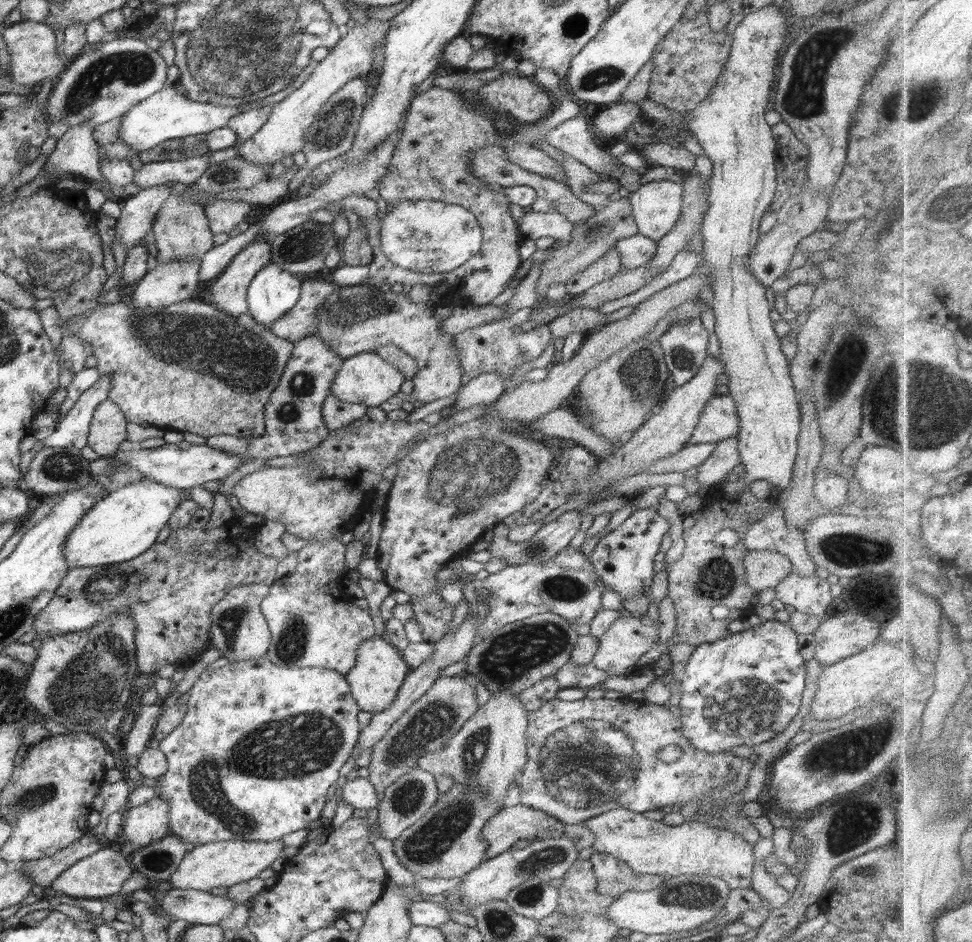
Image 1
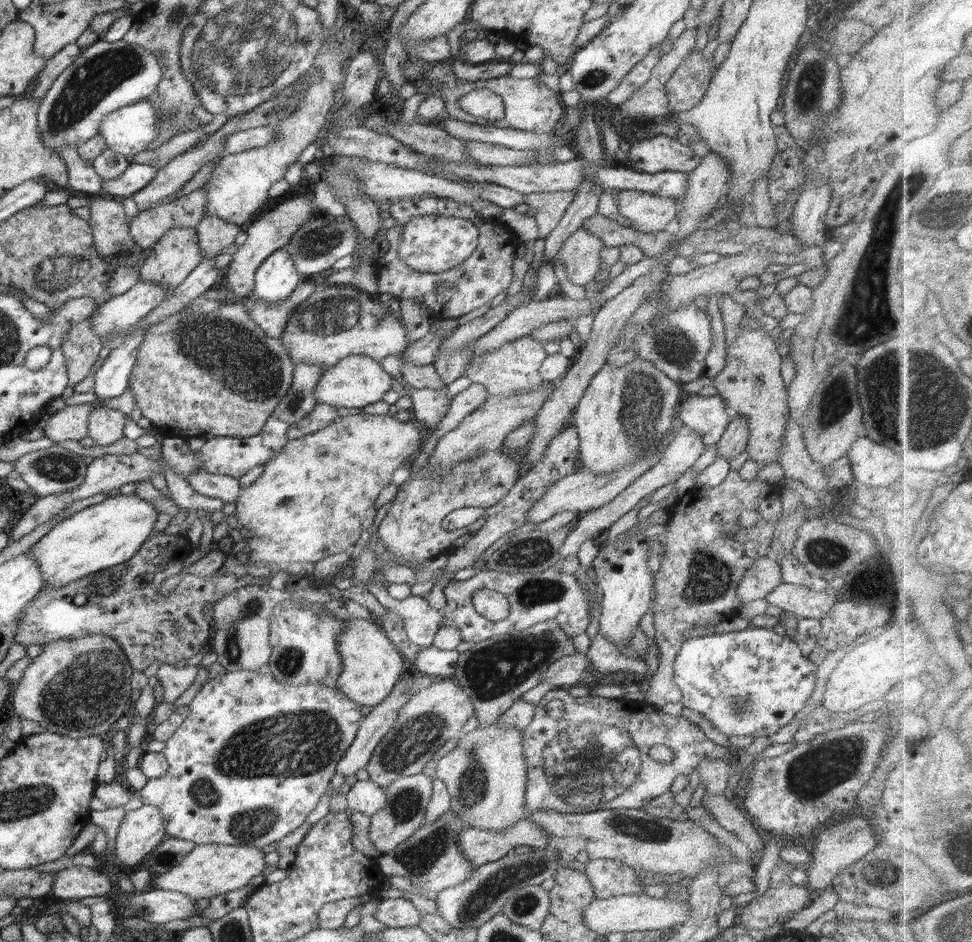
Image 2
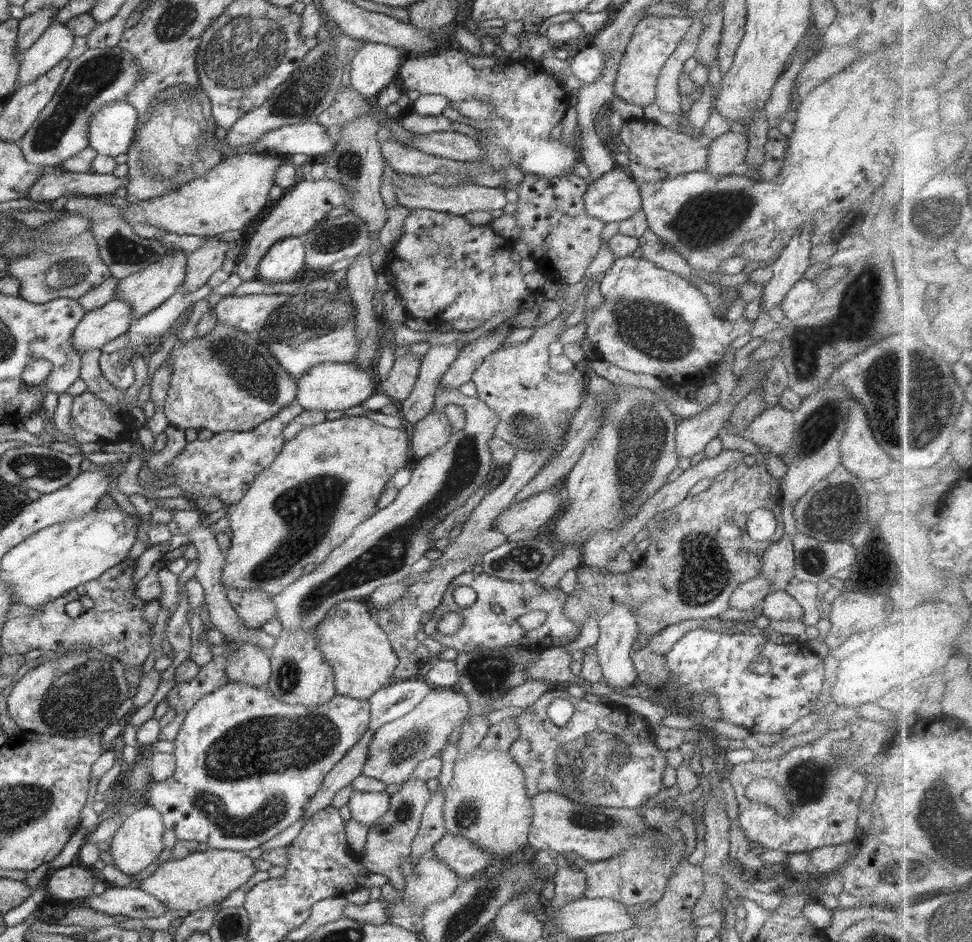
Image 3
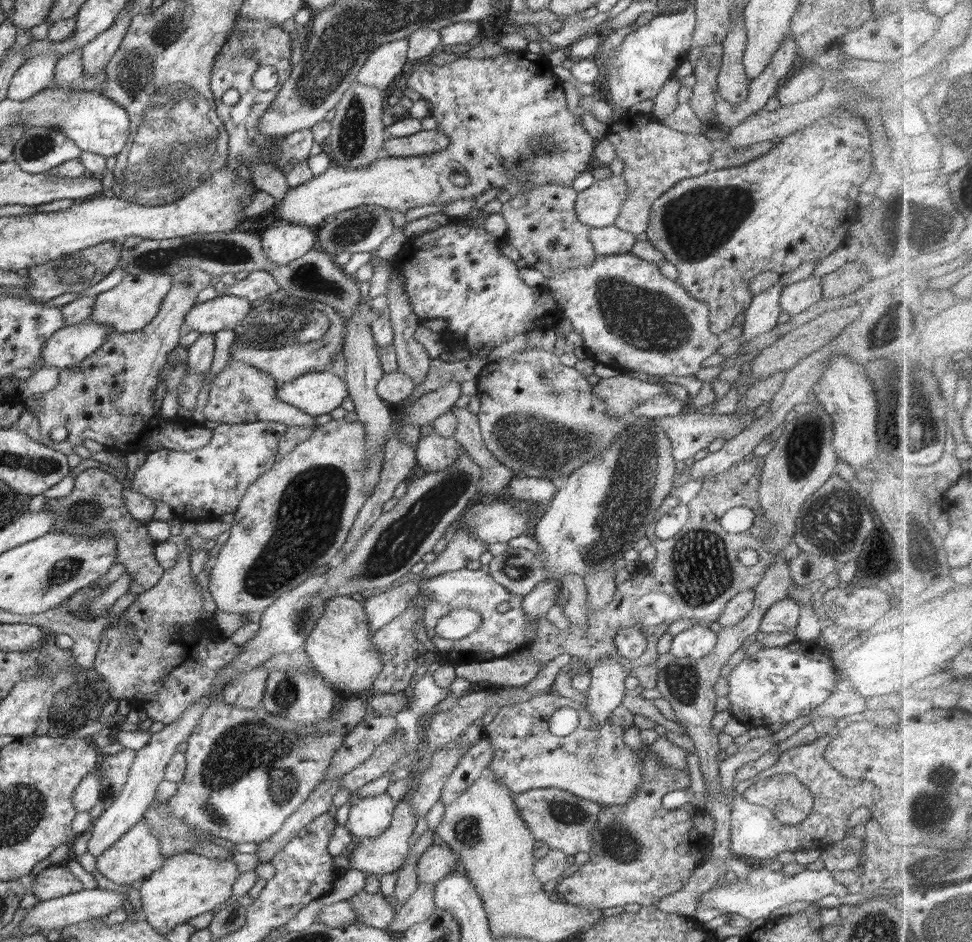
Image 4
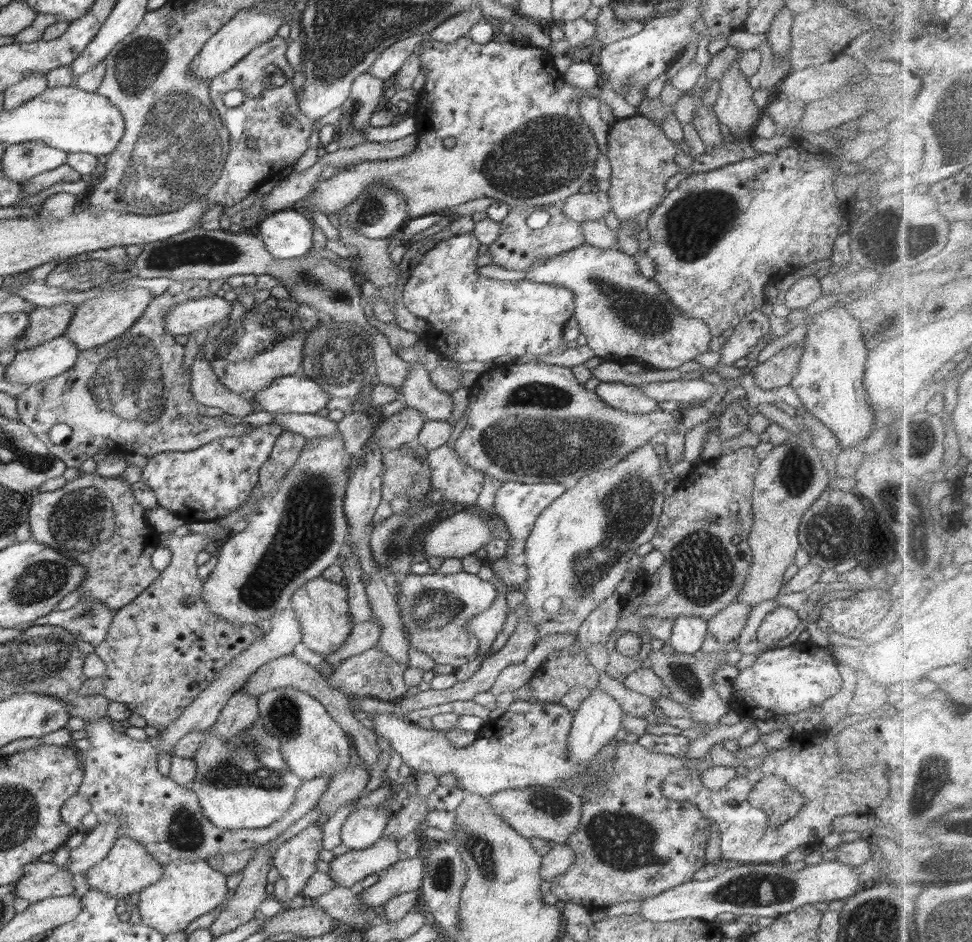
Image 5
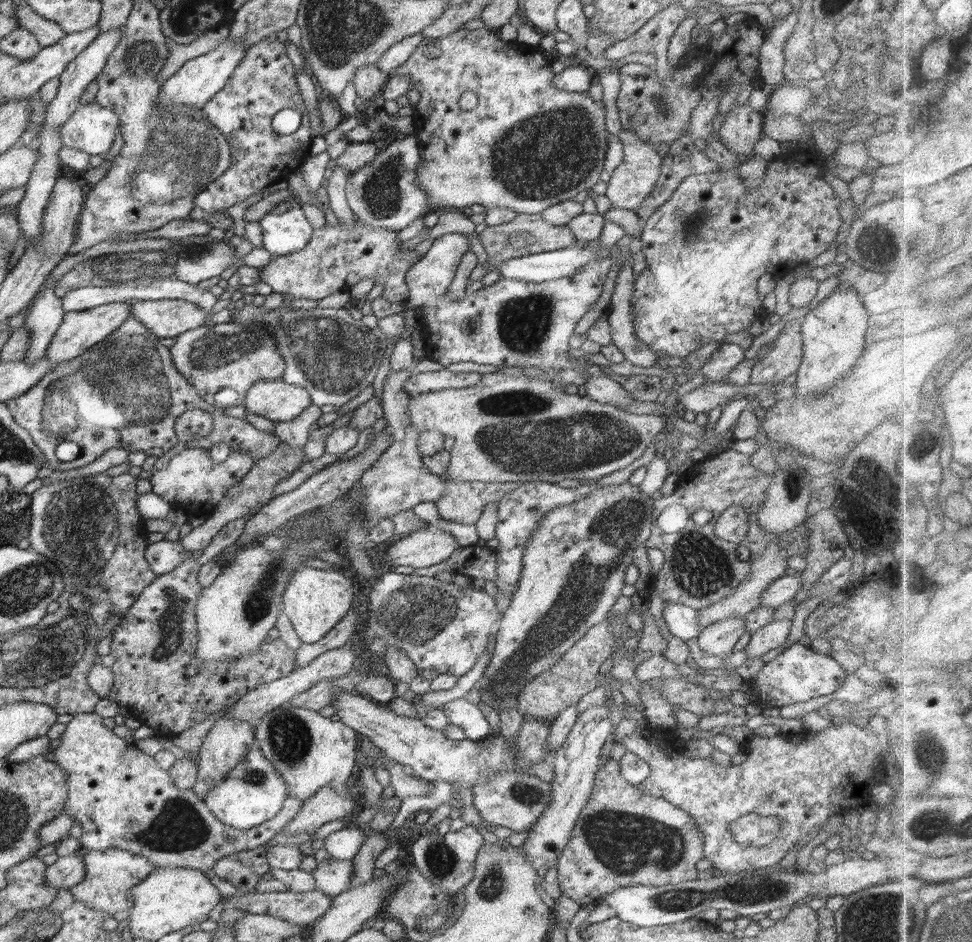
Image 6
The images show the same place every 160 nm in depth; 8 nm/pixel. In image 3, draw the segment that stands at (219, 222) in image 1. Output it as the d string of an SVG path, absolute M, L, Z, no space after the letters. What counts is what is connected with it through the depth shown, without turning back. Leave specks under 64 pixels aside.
M217 236L204 238L205 241L203 245L187 257L187 271L179 288L179 292L195 292L195 290L205 286L206 282L208 282L208 278L210 278L216 270L221 269L222 262L224 262L225 259L225 252L230 246L230 243L234 243L234 241L229 242L224 239L220 241L220 239L216 238Z

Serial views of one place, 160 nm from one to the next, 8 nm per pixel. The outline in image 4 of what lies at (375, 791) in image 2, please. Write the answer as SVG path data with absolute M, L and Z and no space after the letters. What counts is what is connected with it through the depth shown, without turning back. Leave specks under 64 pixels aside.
M386 792L362 798L350 807L345 827L360 840L380 837L390 826L396 805Z

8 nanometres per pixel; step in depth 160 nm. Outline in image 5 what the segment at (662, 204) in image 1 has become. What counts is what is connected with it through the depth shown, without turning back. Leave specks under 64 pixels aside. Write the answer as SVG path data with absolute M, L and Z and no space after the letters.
M606 191L578 192L564 200L561 209L564 217L578 224L590 221L604 222L605 216L612 211Z

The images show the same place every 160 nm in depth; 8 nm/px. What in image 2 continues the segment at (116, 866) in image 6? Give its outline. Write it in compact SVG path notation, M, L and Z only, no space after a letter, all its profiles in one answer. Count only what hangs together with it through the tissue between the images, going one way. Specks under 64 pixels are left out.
M148 804L126 811L117 834L114 852L126 870L140 868L145 856L168 838L162 813Z

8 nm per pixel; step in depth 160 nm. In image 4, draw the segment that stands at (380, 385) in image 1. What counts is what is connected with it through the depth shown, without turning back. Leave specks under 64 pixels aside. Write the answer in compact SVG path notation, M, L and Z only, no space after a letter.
M327 369L306 373L285 382L276 391L276 396L282 402L316 417L338 408L349 394L342 374Z

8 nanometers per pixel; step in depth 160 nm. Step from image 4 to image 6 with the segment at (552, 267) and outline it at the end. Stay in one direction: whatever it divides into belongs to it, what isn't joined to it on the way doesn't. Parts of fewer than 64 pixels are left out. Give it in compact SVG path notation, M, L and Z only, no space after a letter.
M542 214L534 215L517 215L514 220L508 223L503 223L494 227L486 228L479 236L480 244L485 248L488 255L489 268L484 268L482 265L472 271L469 278L471 280L478 280L482 278L489 269L497 268L499 262L510 260L511 258L518 258L521 256L528 256L529 254L540 254L541 252L548 252L553 250L562 250L566 247L573 246L576 238L572 235L572 231L568 226L555 226L546 221Z

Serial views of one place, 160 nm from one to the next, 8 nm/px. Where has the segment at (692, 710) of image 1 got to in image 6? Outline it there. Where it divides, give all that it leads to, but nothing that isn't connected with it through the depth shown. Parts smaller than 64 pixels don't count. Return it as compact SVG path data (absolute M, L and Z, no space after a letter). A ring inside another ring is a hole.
M664 604L662 618L666 621L666 626L670 633L682 642L687 642L692 638L699 636L701 631L699 612L684 606L684 604ZM796 642L766 663L758 675L748 682L752 688L746 691L752 695L750 702L762 706L762 709L782 708L818 696L832 695L842 686L844 679L845 671L833 657L814 652L812 648Z

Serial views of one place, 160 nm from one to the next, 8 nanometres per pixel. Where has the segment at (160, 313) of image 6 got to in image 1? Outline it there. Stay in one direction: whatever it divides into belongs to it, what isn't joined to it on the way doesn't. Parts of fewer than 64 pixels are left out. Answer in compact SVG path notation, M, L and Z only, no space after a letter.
M324 280L304 281L301 283L298 302L277 321L274 321L269 326L269 330L276 336L293 343L314 334L317 325L315 312L335 288L335 283Z

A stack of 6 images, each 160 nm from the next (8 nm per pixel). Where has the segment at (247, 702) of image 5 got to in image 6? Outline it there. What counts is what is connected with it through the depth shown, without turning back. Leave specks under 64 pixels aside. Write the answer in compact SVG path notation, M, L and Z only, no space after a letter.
M218 717L201 744L198 754L200 758L197 765L198 776L191 790L197 794L198 798L204 798L217 782L221 782L229 776L230 771L243 759L243 756L253 749L255 742L252 722Z

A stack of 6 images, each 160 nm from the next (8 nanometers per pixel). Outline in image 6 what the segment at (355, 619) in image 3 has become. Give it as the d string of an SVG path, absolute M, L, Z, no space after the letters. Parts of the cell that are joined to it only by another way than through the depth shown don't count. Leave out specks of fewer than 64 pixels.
M304 567L292 576L282 594L283 613L292 622L292 627L302 643L316 644L352 609L354 590L351 577L346 578L338 568L319 570Z

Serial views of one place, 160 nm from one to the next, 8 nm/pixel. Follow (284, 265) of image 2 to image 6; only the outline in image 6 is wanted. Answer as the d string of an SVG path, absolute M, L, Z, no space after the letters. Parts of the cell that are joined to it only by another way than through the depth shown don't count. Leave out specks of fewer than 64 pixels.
M288 197L273 206L259 222L263 247L272 256L284 256L302 250L314 230L297 197Z

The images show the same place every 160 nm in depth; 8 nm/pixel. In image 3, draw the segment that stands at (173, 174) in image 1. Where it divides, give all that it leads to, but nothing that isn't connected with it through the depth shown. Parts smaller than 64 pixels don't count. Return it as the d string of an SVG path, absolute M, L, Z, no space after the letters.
M46 169L28 189L25 198L34 202L55 201L64 194L68 196L111 197L116 188L125 187L129 176L118 179L110 174L77 173Z

